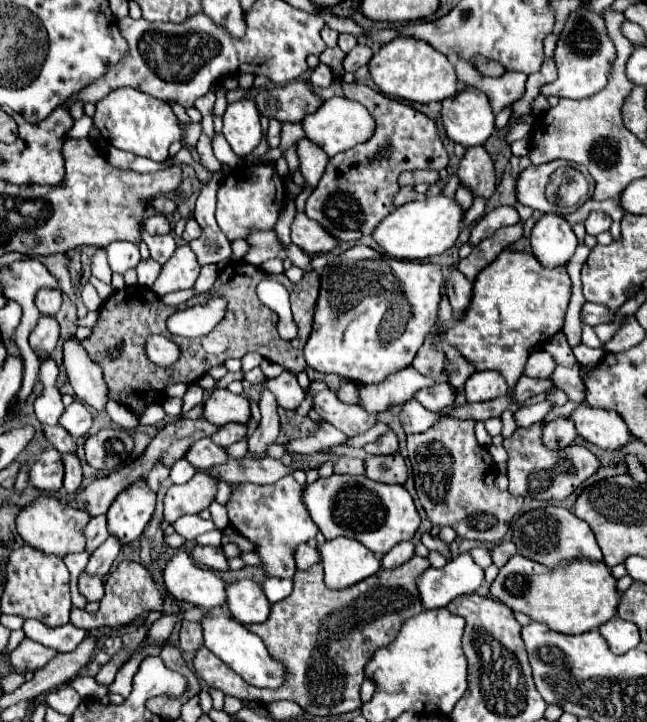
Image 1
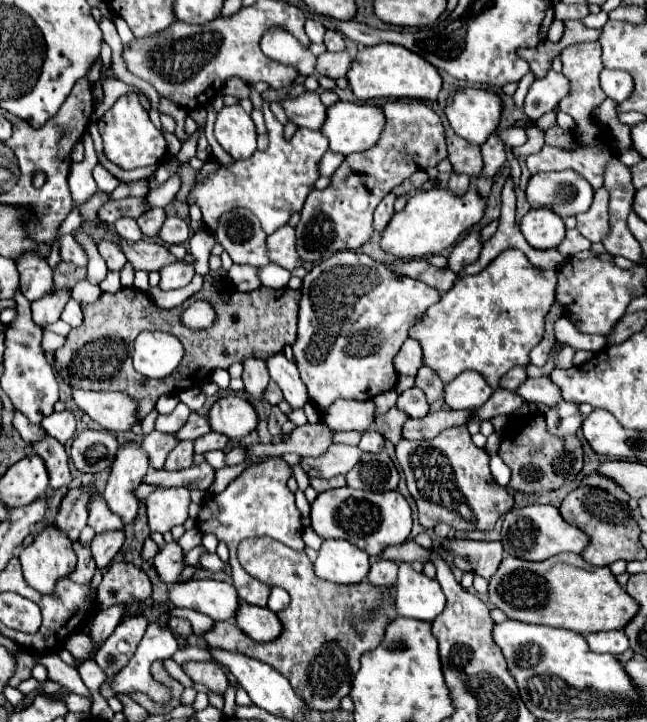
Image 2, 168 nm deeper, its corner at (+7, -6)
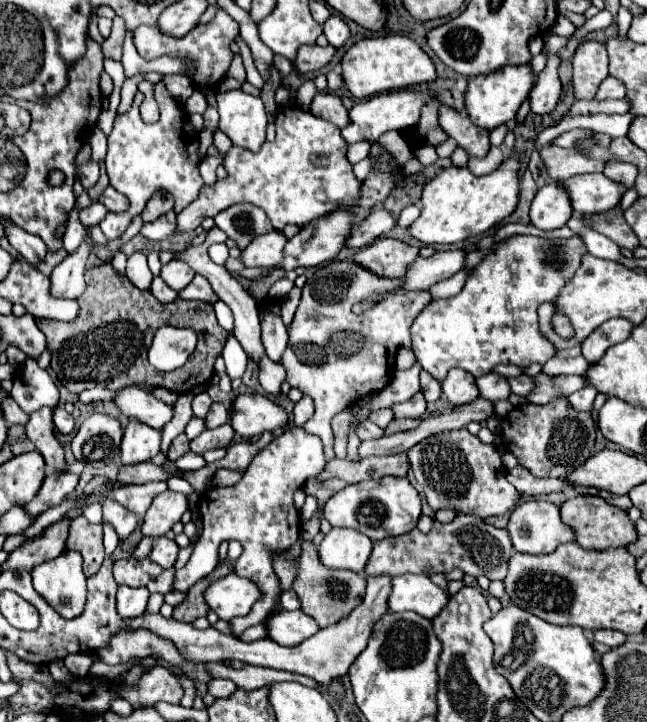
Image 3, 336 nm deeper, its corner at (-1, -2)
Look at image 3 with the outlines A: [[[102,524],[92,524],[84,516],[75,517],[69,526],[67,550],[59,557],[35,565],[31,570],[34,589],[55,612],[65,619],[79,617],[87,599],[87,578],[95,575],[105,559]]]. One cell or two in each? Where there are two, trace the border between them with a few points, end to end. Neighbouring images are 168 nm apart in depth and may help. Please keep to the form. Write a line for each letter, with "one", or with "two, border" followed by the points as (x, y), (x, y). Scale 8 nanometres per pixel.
A: two, border (67, 550), (73, 549), (80, 555), (82, 558), (82, 572), (87, 577)

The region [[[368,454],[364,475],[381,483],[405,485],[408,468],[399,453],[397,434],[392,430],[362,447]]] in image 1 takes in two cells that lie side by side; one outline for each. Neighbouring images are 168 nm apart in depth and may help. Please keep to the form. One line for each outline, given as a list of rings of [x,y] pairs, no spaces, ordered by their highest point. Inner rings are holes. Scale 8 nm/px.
[[[392,430],[377,439],[375,442],[365,444],[362,447],[368,456],[393,456],[399,452],[399,441],[397,434]]]
[[[399,453],[393,456],[368,456],[364,475],[381,483],[405,485],[408,468]]]

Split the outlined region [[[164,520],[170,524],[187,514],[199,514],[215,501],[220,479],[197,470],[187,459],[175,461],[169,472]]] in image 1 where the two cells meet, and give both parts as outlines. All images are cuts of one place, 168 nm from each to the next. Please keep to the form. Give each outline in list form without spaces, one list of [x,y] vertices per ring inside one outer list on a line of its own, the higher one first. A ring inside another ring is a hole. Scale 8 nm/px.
[[[178,459],[175,461],[169,472],[169,483],[183,484],[192,479],[195,475],[197,468],[195,468],[187,459]]]
[[[198,470],[183,484],[169,483],[164,499],[164,520],[170,524],[187,514],[199,514],[215,501],[220,479]]]

